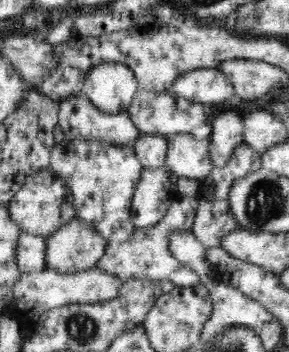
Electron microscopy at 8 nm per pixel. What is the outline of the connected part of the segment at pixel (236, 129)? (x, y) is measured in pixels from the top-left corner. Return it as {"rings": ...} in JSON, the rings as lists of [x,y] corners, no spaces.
{"rings":[[[234,111],[220,113],[212,119],[210,134],[210,160],[212,167],[224,167],[236,145],[242,144],[244,129],[240,117]]]}

